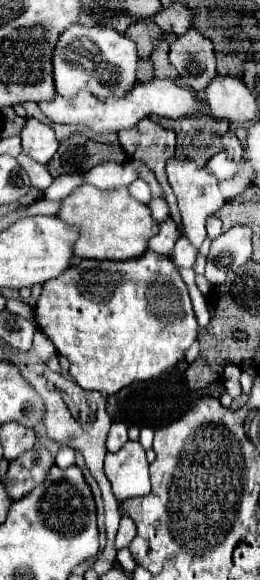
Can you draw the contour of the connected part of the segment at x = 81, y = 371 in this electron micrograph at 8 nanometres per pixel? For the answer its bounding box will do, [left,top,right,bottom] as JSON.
[35,251,199,397]

